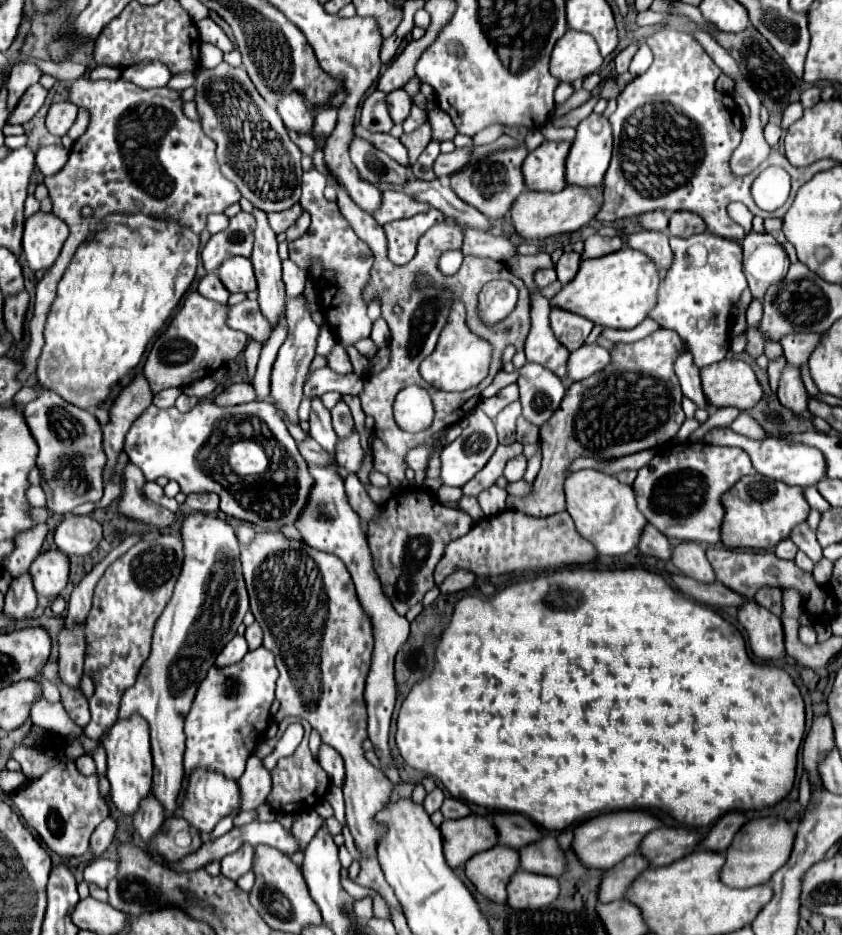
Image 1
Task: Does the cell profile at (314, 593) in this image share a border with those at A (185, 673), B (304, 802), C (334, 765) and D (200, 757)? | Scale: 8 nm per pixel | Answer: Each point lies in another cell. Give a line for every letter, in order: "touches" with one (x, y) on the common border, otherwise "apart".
A: touches (243, 576)
B: touches (309, 723)
C: touches (341, 758)
D: touches (275, 666)

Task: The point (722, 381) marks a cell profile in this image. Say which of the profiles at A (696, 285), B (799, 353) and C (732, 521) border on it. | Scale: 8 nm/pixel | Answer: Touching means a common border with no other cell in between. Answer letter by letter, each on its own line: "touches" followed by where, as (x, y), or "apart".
A: touches (715, 363)
B: apart
C: apart

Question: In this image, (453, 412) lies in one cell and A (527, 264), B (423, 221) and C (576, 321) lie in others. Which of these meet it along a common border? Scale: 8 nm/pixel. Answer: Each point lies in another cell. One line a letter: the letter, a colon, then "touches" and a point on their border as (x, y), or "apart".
A: touches (518, 278)
B: touches (416, 246)
C: apart

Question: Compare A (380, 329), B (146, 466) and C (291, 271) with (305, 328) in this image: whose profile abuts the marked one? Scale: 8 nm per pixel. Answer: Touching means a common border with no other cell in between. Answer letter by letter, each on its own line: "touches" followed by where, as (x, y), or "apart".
A: apart
B: touches (277, 409)
C: touches (295, 296)

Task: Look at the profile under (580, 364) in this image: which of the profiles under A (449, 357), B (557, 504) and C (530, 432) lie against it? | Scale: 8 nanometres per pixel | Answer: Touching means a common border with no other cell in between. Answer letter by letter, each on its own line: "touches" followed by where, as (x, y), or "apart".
A: apart
B: touches (594, 372)
C: apart

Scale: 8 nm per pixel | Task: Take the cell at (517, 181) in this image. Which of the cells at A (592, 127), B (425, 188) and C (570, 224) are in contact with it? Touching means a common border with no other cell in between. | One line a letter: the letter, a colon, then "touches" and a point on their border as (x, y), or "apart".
A: apart
B: touches (467, 202)
C: touches (516, 200)

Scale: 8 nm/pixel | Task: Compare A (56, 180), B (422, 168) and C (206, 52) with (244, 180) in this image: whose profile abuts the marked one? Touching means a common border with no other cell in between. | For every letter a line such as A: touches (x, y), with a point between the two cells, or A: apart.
A: touches (217, 159)
B: apart
C: touches (212, 68)

